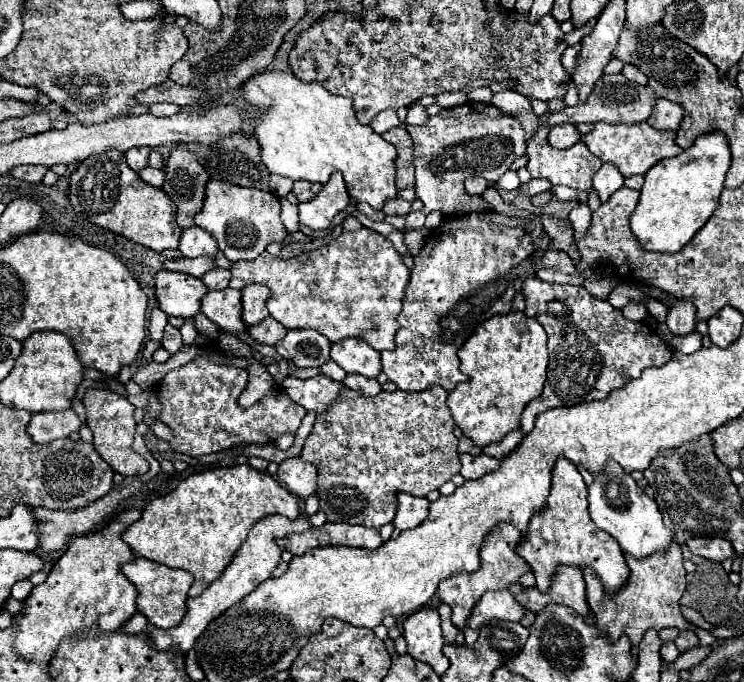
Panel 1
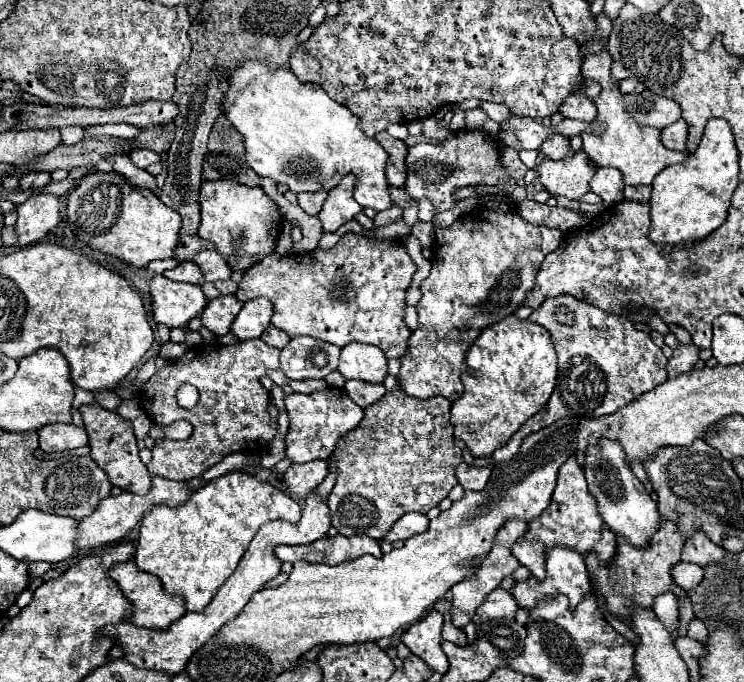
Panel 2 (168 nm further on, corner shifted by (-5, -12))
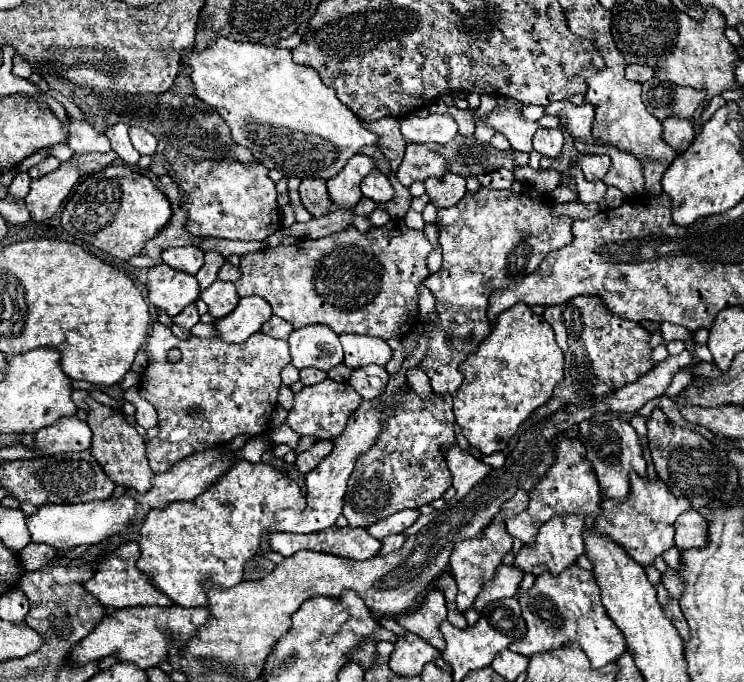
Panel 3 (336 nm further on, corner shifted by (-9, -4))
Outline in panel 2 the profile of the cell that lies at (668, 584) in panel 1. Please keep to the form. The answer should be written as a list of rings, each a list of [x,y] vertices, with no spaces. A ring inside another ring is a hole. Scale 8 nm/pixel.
[[[660,516],[660,528],[652,536],[652,540],[646,544],[646,548],[636,548],[624,540],[624,536],[618,536],[616,554],[608,564],[600,564],[596,554],[586,556],[588,572],[594,576],[594,582],[598,584],[600,592],[604,592],[606,610],[610,610],[620,620],[628,620],[632,606],[644,606],[650,608],[654,602],[654,596],[668,592],[668,586],[674,584],[670,576],[670,568],[680,562],[682,552],[682,532],[676,528],[674,520],[668,520]]]

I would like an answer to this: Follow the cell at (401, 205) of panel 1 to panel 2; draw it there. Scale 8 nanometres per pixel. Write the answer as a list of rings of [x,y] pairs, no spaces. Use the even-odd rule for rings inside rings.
[[[392,206],[392,208],[388,208],[388,210],[382,210],[382,212],[378,212],[376,214],[376,218],[374,218],[374,226],[386,226],[386,224],[392,224],[392,222],[396,222],[396,220],[400,220],[402,218],[402,210],[398,208],[398,206]]]

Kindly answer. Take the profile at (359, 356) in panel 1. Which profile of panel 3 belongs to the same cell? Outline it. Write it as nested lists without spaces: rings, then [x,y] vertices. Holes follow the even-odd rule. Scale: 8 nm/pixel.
[[[344,334],[340,336],[340,342],[344,346],[344,364],[348,368],[362,368],[368,364],[386,366],[392,358],[390,346],[372,336],[360,336],[360,334]]]

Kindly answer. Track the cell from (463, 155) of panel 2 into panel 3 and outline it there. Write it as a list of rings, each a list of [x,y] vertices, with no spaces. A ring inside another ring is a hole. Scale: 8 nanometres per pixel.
[[[408,144],[396,178],[400,180],[400,184],[410,186],[428,178],[440,178],[444,176],[444,172],[448,172],[448,162],[444,156],[426,148],[424,144]]]

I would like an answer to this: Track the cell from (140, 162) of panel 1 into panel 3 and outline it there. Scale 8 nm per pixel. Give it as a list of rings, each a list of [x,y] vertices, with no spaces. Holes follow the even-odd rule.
[[[130,128],[130,140],[134,144],[134,148],[140,152],[140,154],[154,154],[156,152],[156,138],[148,132],[148,130],[142,130],[142,128]]]

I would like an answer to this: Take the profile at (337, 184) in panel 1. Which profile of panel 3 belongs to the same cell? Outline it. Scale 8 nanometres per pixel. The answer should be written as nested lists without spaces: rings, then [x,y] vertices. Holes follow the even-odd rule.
[[[356,154],[338,172],[338,176],[334,176],[326,182],[330,200],[340,208],[340,212],[348,212],[358,204],[358,200],[362,198],[360,182],[364,176],[368,176],[374,170],[374,166],[376,164],[370,156]]]

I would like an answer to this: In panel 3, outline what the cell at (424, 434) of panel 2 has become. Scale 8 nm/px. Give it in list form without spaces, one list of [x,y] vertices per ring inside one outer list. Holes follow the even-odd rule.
[[[412,388],[404,390],[402,396],[384,414],[382,432],[370,450],[358,456],[350,474],[342,514],[354,528],[368,528],[400,510],[432,504],[452,486],[452,474],[444,460],[444,452],[456,446],[452,396],[432,394],[424,400]]]

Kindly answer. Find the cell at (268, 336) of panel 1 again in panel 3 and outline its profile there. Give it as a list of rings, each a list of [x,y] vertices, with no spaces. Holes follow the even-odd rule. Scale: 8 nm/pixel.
[[[270,316],[270,320],[262,326],[262,332],[264,332],[264,334],[268,334],[268,336],[272,336],[272,338],[284,338],[284,340],[288,340],[288,336],[290,336],[292,330],[294,330],[292,324],[284,322],[284,320],[278,318],[278,316]]]

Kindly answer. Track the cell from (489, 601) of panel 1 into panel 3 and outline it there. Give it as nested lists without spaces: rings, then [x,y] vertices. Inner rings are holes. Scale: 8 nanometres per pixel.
[[[500,566],[498,574],[494,580],[490,580],[484,590],[480,592],[480,596],[474,602],[474,610],[482,612],[482,608],[494,600],[502,600],[502,598],[512,598],[518,590],[518,584],[522,582],[522,572],[516,570],[514,566]]]

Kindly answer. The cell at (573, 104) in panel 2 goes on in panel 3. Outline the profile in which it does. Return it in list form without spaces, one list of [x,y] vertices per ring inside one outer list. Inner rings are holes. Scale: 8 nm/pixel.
[[[552,102],[546,106],[546,114],[554,114],[560,118],[562,126],[570,132],[574,138],[582,138],[588,144],[600,144],[598,140],[592,140],[590,126],[594,120],[594,106],[584,102],[582,106],[576,106],[572,102]]]

